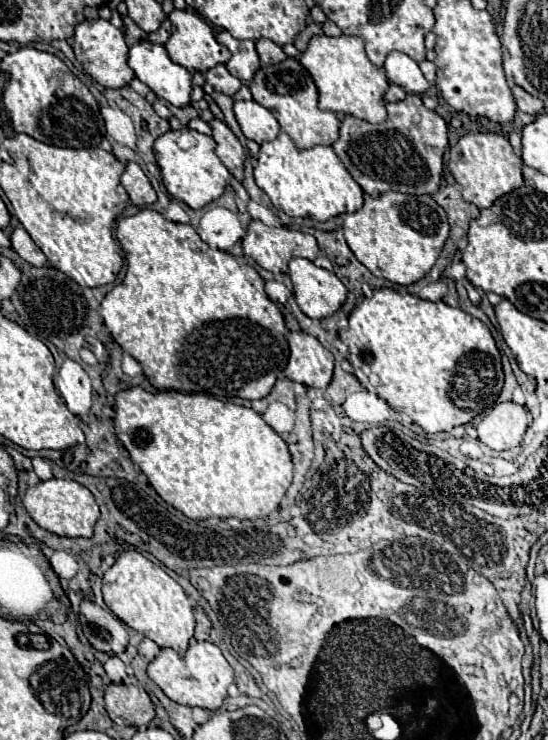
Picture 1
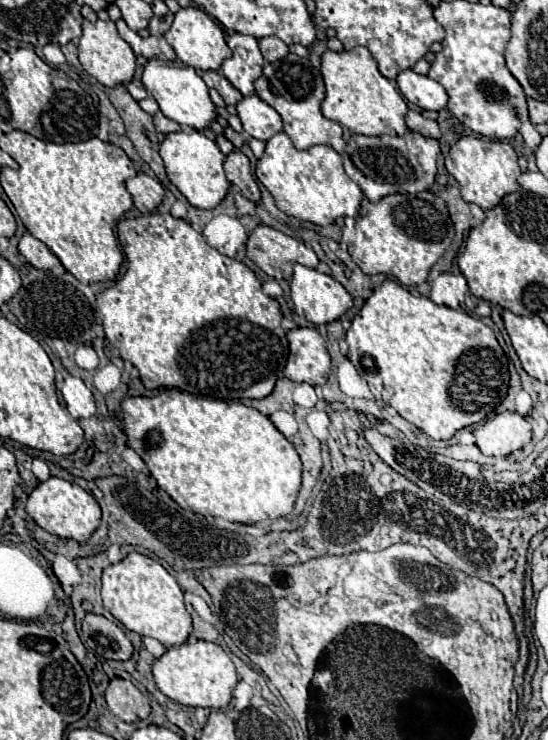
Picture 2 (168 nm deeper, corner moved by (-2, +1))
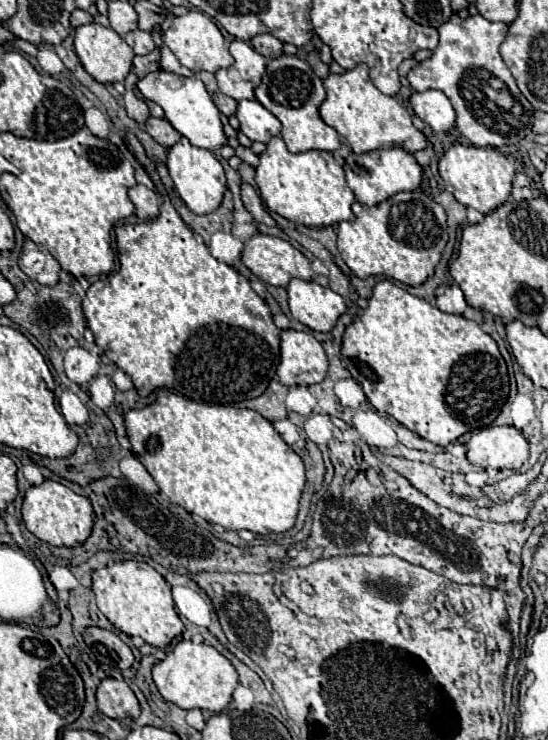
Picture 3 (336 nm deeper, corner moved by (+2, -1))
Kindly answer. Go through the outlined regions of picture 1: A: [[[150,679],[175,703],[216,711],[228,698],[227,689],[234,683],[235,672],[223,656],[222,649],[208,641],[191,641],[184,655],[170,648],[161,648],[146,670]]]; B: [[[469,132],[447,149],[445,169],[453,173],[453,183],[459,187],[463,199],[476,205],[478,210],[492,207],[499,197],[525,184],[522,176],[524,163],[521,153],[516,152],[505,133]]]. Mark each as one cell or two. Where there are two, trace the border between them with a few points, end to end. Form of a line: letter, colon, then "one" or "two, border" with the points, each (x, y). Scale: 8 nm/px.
A: one
B: one

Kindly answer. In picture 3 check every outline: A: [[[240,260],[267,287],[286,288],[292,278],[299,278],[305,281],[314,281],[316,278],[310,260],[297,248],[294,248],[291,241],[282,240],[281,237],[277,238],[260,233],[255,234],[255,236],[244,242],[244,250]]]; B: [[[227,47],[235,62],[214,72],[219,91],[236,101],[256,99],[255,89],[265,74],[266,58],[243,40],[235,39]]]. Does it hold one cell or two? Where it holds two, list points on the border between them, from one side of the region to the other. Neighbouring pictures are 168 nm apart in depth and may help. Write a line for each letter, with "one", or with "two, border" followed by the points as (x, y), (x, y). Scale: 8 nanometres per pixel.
A: one
B: one

